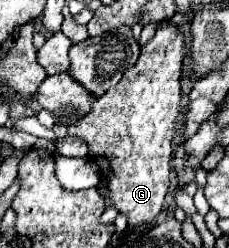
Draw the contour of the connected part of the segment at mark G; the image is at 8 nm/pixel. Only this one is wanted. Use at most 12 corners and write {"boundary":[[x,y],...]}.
{"boundary":[[156,35],[92,113],[106,205],[160,213],[180,115],[184,35]]}

